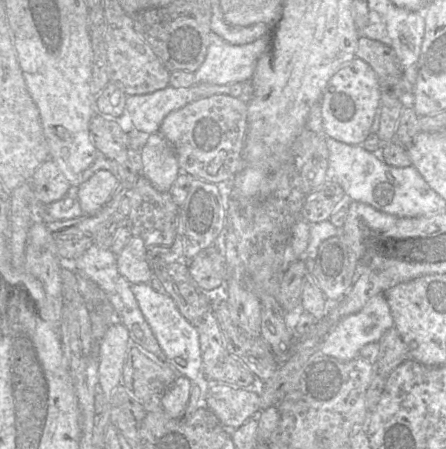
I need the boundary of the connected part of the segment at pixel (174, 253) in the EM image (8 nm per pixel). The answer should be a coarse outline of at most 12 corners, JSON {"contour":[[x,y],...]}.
{"contour":[[180,213],[171,246],[153,246],[154,277],[182,316],[198,327],[210,294],[189,273]]}

